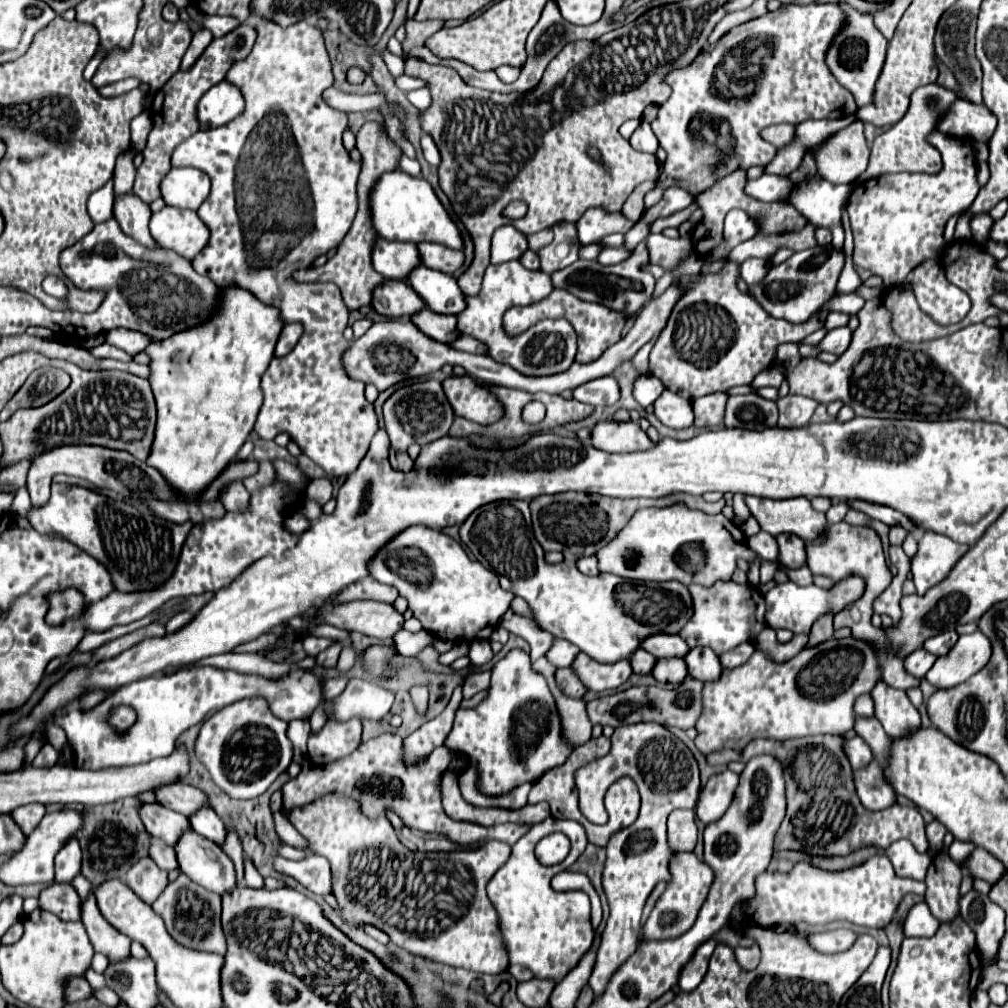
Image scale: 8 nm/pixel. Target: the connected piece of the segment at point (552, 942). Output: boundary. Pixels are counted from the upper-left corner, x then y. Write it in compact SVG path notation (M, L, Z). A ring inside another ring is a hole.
M548 817L536 823L530 833L526 833L518 843L514 843L508 861L496 871L496 875L488 883L488 897L498 913L498 927L502 933L502 941L506 943L504 949L508 953L508 963L518 963L530 969L536 979L550 979L554 983L560 983L570 973L570 969L578 965L582 955L592 945L594 929L590 925L590 901L586 893L558 893L550 887L550 877L554 877L556 871L564 871L566 867L570 867L578 859L586 843L588 839L582 831L582 825L566 819ZM554 831L564 833L570 839L572 849L562 863L546 867L540 865L540 861L536 859L534 847L538 839Z

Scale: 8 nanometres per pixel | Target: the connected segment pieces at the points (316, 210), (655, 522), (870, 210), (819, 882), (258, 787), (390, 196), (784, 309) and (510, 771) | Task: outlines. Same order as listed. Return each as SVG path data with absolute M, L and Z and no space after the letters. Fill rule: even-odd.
M258 21L258 39L252 53L234 63L226 79L242 89L246 99L246 109L236 119L220 125L216 129L198 131L194 137L186 139L172 155L174 167L196 167L204 171L212 181L210 197L200 205L198 217L210 227L210 245L194 257L192 267L200 275L208 275L218 287L238 285L252 289L252 293L280 309L284 323L302 323L304 333L296 347L284 355L274 357L262 377L264 403L260 407L254 431L262 439L274 439L278 433L286 431L294 443L304 449L316 465L320 465L330 477L348 477L354 473L366 455L370 439L378 431L378 415L374 405L366 401L366 385L346 377L342 369L340 355L348 341L342 337L348 325L348 309L338 293L338 287L324 287L318 283L298 283L292 273L298 269L312 267L314 259L338 247L348 233L358 201L356 183L360 175L360 163L354 163L342 145L342 133L348 127L346 113L332 109L324 99L322 91L332 85L332 63L326 51L322 29L300 21L288 29L274 25L272 21ZM256 137L266 137L266 145L272 153L256 151ZM256 167L264 167L268 179L256 179Z
M684 503L670 507L640 509L634 513L626 529L598 551L598 569L626 579L640 581L682 581L684 585L712 585L718 579L730 579L736 571L736 561L754 561L758 553L746 543L746 535L726 519L722 513L706 515L698 509L690 509Z
M944 133L930 135L930 143L936 145L936 149L942 153L942 171L940 173L894 173L886 177L868 179L862 185L856 183L854 191L848 199L848 219L850 229L854 235L854 265L864 267L872 271L874 275L880 275L884 279L884 287L900 285L906 281L906 275L924 259L934 259L944 249L944 225L946 221L968 209L974 201L974 197L980 191L980 185L976 181L976 161L970 143L946 137Z
M874 855L866 863L840 869L826 871L812 865L810 859L798 861L790 871L764 871L756 877L756 893L754 897L742 901L742 915L748 913L748 919L756 915L758 909L758 925L774 927L778 923L788 923L798 927L800 923L808 925L828 925L832 921L850 921L856 925L886 929L894 919L900 901L908 893L922 893L926 885L914 879L900 879L890 859L884 855Z
M262 697L236 701L202 723L194 743L194 755L210 771L214 783L234 799L262 795L274 779L292 763L292 745L286 737L288 723L276 719Z
M404 171L384 173L378 179L378 185L370 197L372 213L374 213L374 227L376 231L388 241L410 241L410 243L440 243L450 249L464 251L464 239L436 197L432 185L422 177L410 177Z
M816 245L812 249L794 253L780 265L772 265L766 279L760 285L750 287L750 293L770 315L786 319L790 323L804 323L830 297L834 297L836 283L844 269L844 263L846 263L844 249L834 249L834 245Z
M512 649L506 657L494 663L492 667L492 683L488 697L474 709L458 709L454 727L450 735L444 741L450 749L460 751L468 757L470 765L478 763L480 771L480 789L488 795L500 795L516 785L522 785L524 781L534 781L542 777L548 769L562 765L566 757L570 755L572 747L562 741L560 725L558 725L558 713L554 705L554 697L540 673L534 673L530 667L528 653L522 649Z

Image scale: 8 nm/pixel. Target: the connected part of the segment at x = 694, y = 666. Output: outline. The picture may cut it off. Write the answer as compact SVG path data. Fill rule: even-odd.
M694 647L690 649L690 653L684 657L688 669L690 669L690 677L700 679L700 681L716 681L722 675L722 665L718 655L712 649L704 649L704 647Z

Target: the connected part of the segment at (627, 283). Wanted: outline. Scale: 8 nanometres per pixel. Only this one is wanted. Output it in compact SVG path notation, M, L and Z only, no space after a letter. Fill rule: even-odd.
M640 243L634 249L634 255L620 265L604 267L598 261L578 261L566 269L552 273L550 277L552 277L554 289L566 289L568 293L576 295L582 301L596 301L606 307L624 311L628 317L632 317L646 301L650 301L652 291L654 291L654 283L656 283L656 279L648 271L642 271L644 263L648 263L648 253L646 253L644 243Z

